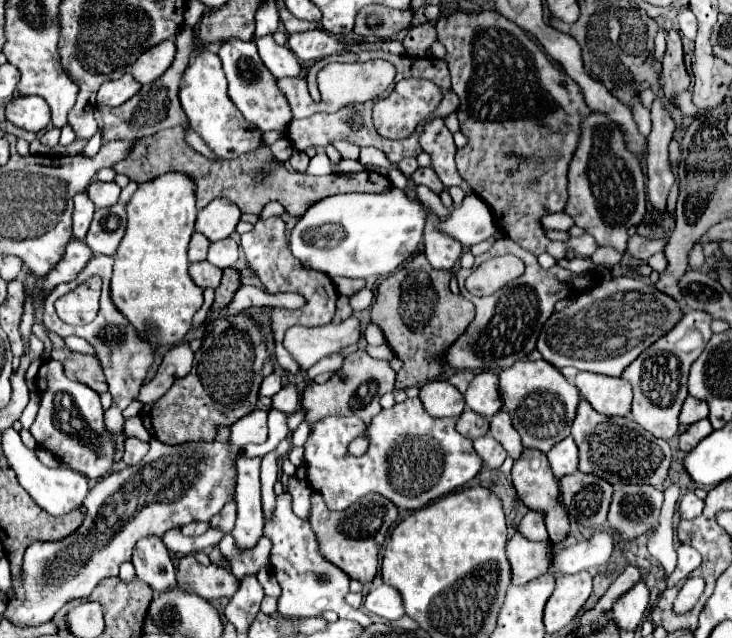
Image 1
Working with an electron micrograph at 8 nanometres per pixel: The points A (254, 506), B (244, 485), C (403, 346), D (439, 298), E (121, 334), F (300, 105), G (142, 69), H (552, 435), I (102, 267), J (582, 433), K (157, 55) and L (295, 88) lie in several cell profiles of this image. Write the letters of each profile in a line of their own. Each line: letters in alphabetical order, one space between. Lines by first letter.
A B
C D
E I
F L
G K
H
J

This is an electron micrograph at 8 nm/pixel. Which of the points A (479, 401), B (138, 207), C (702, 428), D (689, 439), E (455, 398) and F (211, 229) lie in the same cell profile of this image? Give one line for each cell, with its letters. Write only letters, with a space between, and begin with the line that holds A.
A
B
C D
E
F

